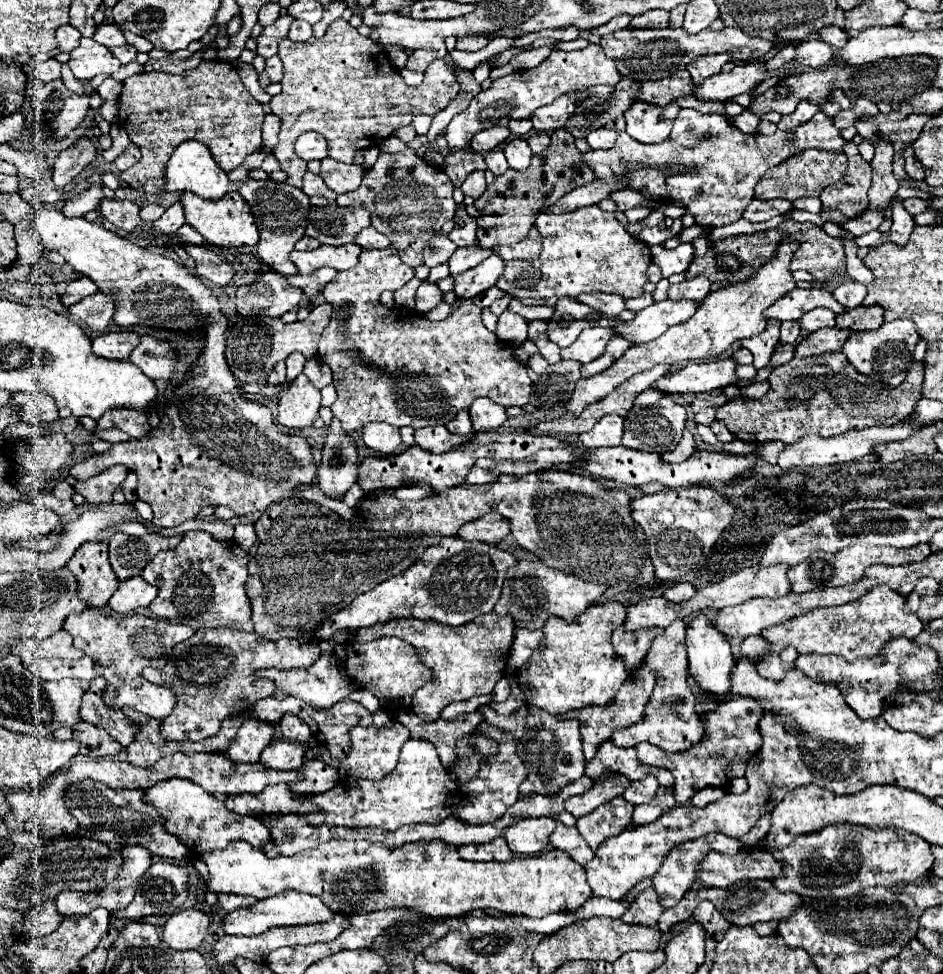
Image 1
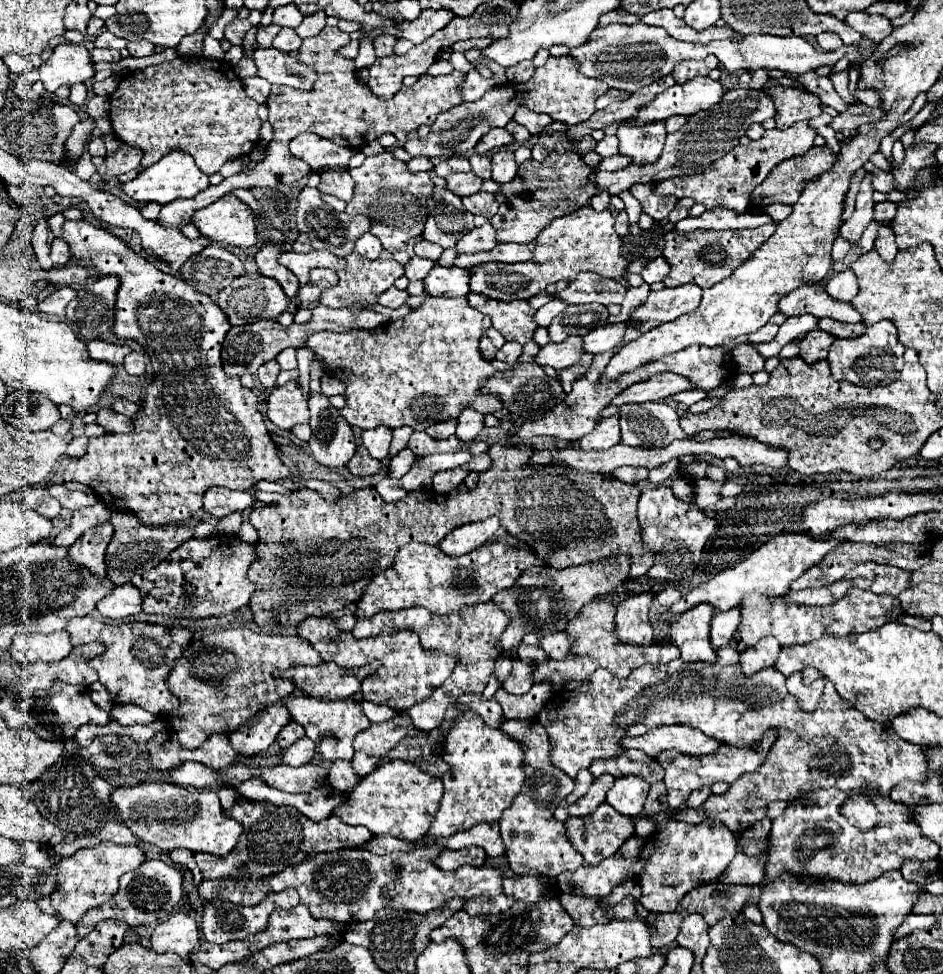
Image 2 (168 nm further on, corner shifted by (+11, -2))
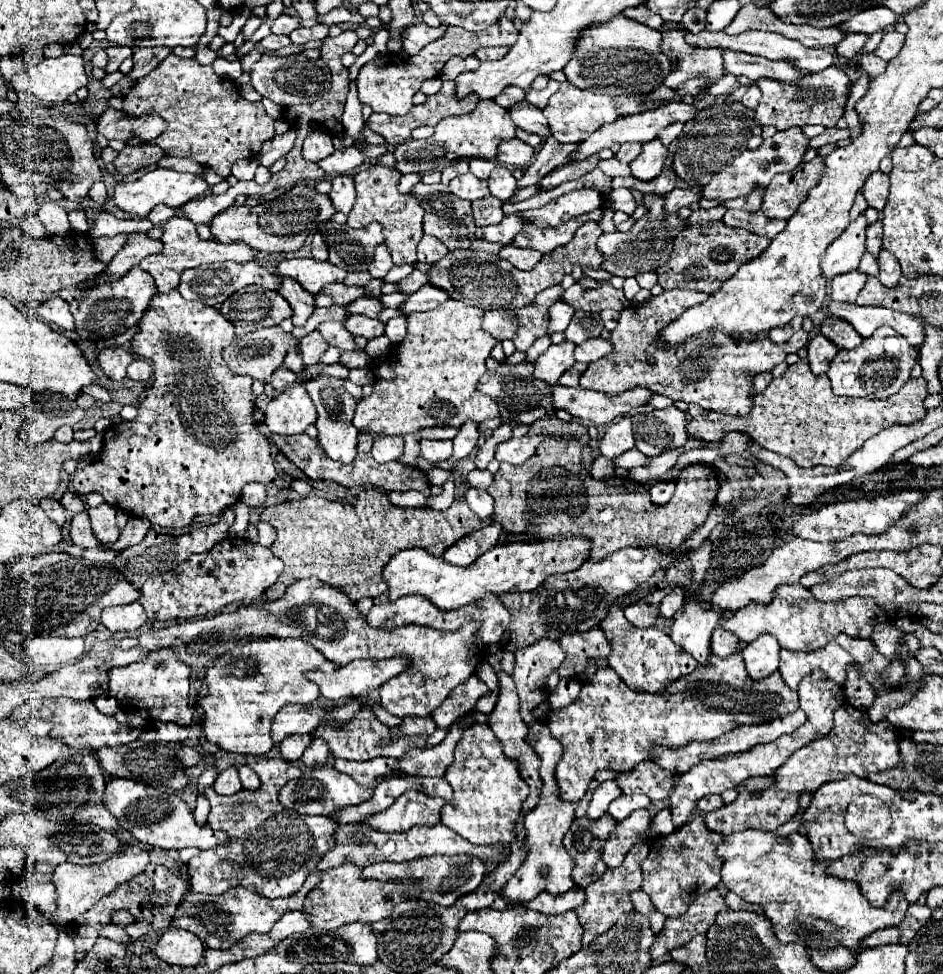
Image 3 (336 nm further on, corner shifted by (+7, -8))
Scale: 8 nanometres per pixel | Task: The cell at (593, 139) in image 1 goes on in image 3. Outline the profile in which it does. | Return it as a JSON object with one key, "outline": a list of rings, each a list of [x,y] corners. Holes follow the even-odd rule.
{"outline":[[[625,143],[625,145],[621,145],[621,149],[615,157],[621,163],[631,163],[639,153],[641,153],[641,143]]]}

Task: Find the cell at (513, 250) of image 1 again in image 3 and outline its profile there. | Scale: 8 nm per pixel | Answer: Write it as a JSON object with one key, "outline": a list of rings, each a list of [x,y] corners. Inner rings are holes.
{"outline":[[[507,245],[507,247],[503,247],[501,251],[499,251],[499,255],[501,255],[501,259],[507,259],[509,263],[513,263],[517,269],[525,269],[525,271],[529,271],[529,269],[533,269],[539,261],[541,261],[541,253],[539,251],[535,251],[535,249],[519,249],[519,247],[515,247],[515,245]]]}

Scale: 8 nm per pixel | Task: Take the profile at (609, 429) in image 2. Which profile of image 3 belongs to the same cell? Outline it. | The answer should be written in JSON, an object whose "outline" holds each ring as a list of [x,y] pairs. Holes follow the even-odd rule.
{"outline":[[[623,417],[623,421],[611,425],[607,429],[607,433],[603,435],[601,439],[601,455],[605,457],[619,457],[623,455],[625,451],[633,449],[635,447],[635,439],[633,439],[633,429],[631,429],[631,419],[629,417]]]}

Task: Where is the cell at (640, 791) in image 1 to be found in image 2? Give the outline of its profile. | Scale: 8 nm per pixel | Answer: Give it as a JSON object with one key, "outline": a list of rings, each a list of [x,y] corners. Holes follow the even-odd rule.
{"outline":[[[623,777],[617,779],[611,791],[607,793],[607,803],[623,815],[639,815],[643,811],[643,803],[649,793],[649,783],[641,781],[641,777]]]}

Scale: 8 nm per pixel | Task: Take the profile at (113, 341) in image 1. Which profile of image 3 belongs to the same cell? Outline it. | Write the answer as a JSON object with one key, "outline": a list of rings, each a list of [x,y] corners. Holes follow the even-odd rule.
{"outline":[[[115,347],[115,349],[103,349],[97,355],[97,361],[109,379],[125,379],[127,367],[133,363],[133,355],[121,347]]]}

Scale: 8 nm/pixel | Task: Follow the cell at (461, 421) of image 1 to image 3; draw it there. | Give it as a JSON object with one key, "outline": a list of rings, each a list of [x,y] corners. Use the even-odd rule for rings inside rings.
{"outline":[[[427,427],[425,431],[419,431],[417,433],[417,437],[419,439],[441,439],[441,441],[445,441],[445,439],[453,439],[455,435],[457,435],[457,427]]]}

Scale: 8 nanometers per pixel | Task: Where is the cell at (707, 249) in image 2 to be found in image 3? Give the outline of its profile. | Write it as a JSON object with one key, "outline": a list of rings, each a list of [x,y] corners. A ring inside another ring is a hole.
{"outline":[[[703,221],[683,229],[677,239],[669,261],[657,267],[659,285],[663,289],[691,289],[713,293],[727,281],[743,263],[759,257],[769,246],[769,239],[753,235],[745,229],[731,229],[721,221]]]}

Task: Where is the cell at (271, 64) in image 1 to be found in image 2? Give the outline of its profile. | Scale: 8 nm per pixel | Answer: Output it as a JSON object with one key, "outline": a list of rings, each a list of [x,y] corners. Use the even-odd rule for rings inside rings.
{"outline":[[[257,49],[253,53],[253,61],[257,65],[257,75],[267,79],[269,83],[281,83],[291,85],[297,89],[309,89],[315,81],[315,75],[311,69],[297,63],[293,57],[289,57],[283,51],[277,49]]]}

